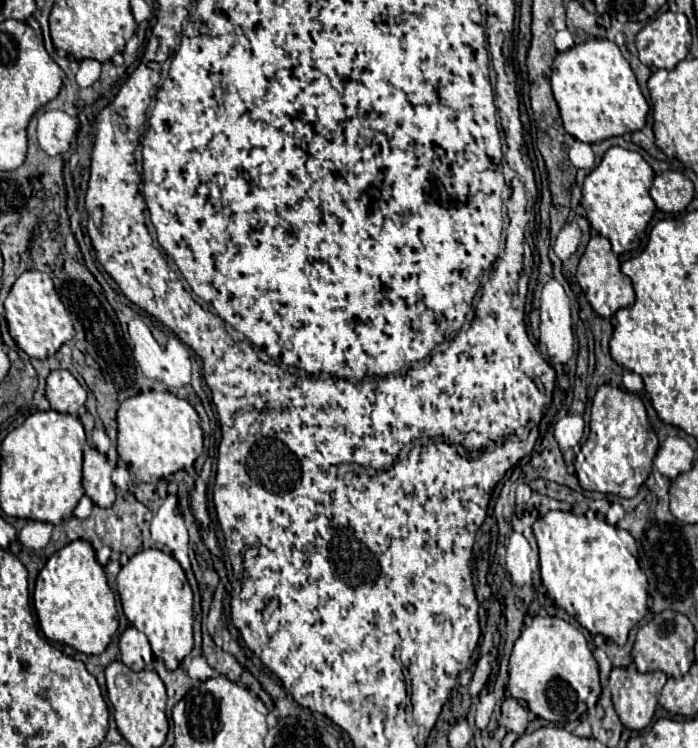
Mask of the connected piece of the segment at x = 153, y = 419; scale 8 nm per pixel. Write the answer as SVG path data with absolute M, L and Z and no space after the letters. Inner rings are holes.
M139 392L125 398L117 410L119 458L139 482L159 482L177 470L191 468L203 450L203 430L195 408L171 392Z

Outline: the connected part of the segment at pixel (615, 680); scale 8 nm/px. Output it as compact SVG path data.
M635 666L611 670L609 688L613 706L625 728L643 730L651 722L665 680L667 676L663 672L639 674Z

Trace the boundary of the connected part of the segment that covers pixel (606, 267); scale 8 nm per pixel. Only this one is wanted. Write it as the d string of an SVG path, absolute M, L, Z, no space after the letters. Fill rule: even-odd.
M595 236L595 238L589 240L587 250L581 256L581 262L577 266L575 276L577 276L577 282L579 282L581 290L585 292L585 298L589 300L589 304L603 318L611 318L617 310L629 308L633 304L633 300L635 300L631 280L619 270L619 258L613 254L611 242L607 238L603 238L603 236Z

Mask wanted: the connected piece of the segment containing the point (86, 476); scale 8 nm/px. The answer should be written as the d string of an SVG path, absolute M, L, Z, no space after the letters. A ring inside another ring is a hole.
M85 448L83 460L83 488L93 504L109 508L115 502L115 484L111 482L111 466L107 458L95 448Z

